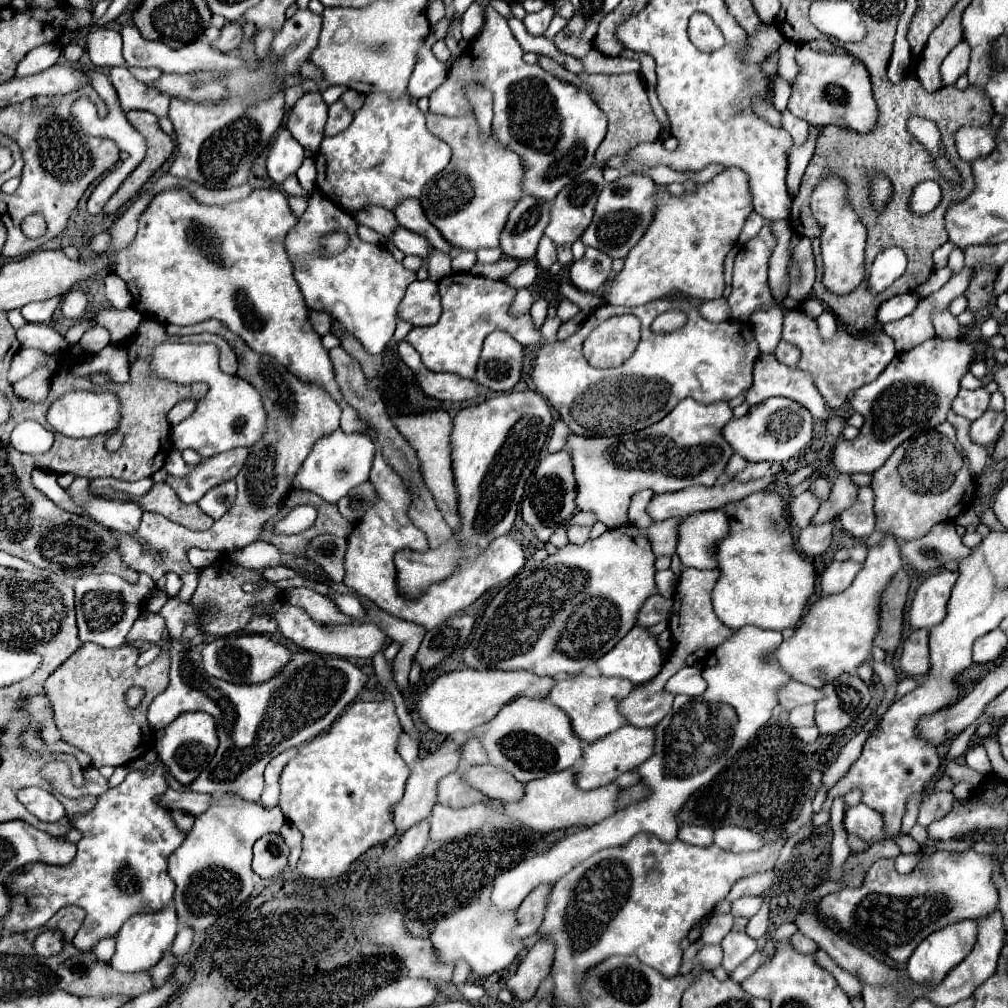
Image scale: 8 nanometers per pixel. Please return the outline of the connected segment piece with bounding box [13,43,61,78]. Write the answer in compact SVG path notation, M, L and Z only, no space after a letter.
M51 43L47 47L37 47L35 51L27 53L23 63L19 63L19 71L13 78L19 77L19 75L29 75L29 73L33 75L35 71L45 71L47 67L51 67L59 61L59 55L61 55L61 47L57 43Z

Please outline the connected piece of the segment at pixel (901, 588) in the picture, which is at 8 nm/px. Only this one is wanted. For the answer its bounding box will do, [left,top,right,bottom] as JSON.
[875,571,909,653]

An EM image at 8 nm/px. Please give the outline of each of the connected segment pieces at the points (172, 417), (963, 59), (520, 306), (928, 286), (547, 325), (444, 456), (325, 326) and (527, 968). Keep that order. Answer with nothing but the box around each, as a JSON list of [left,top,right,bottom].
[[167,399,197,425],[941,43,969,85],[511,289,535,315],[917,267,952,297],[541,317,561,345],[395,409,461,531],[309,311,333,335],[507,941,551,1001]]

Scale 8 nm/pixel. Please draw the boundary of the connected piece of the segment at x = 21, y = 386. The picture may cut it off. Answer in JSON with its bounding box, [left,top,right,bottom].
[13,367,51,403]

